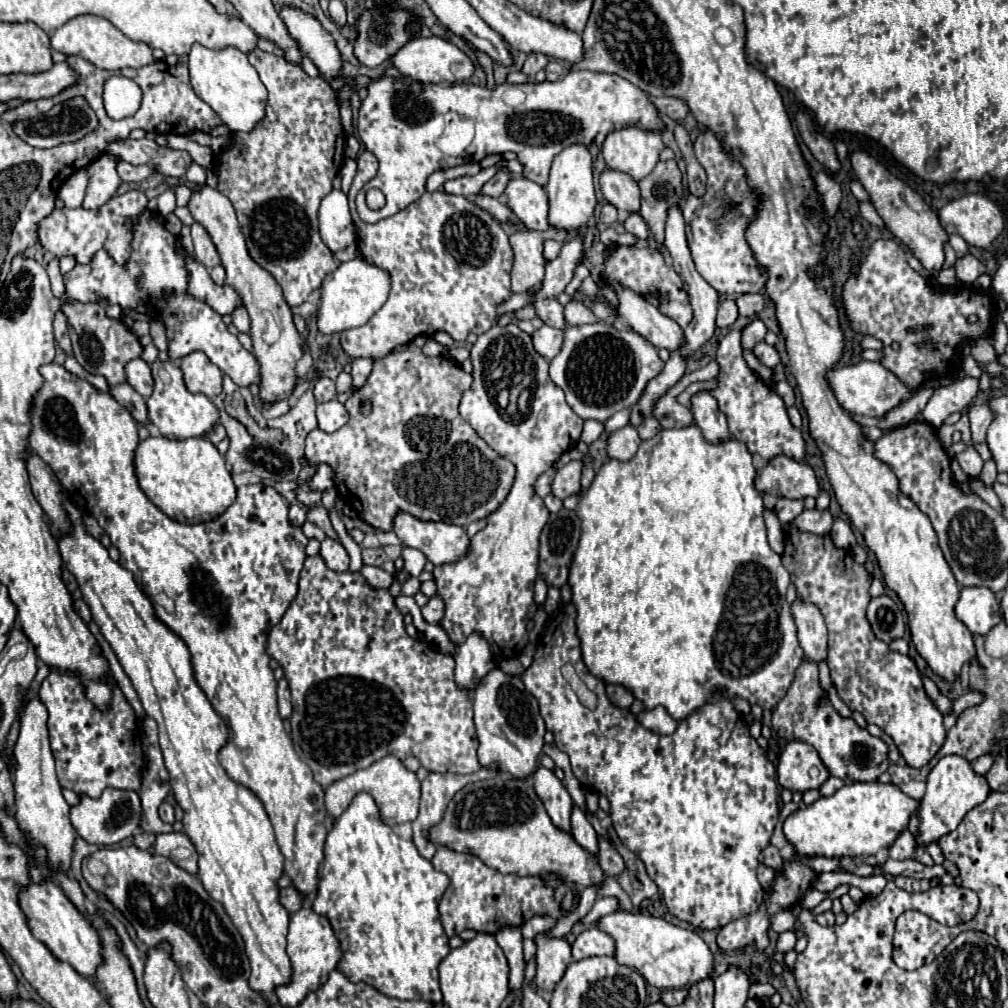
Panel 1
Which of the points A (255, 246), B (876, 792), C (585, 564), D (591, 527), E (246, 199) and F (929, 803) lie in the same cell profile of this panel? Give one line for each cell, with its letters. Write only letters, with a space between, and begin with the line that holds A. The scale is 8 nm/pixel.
A E
B
C D
F

